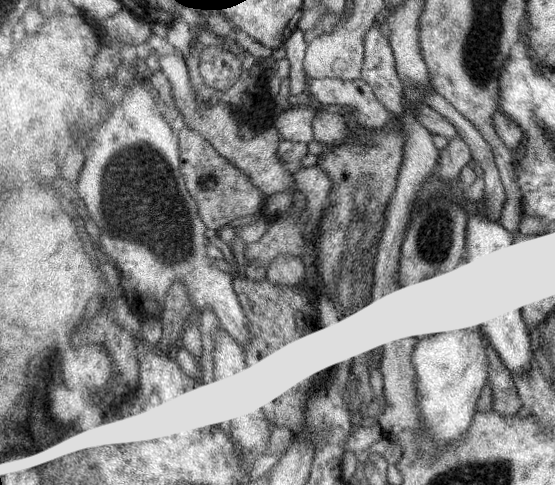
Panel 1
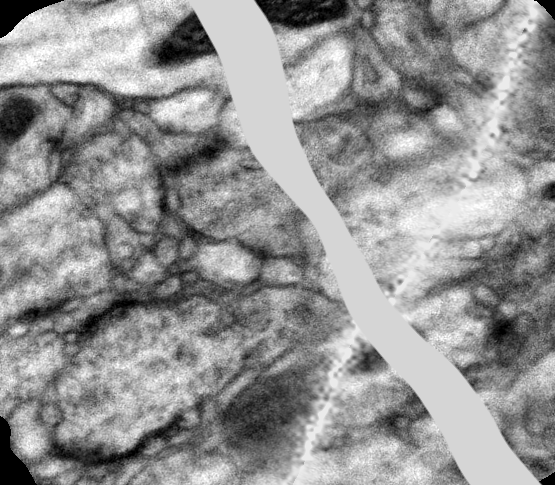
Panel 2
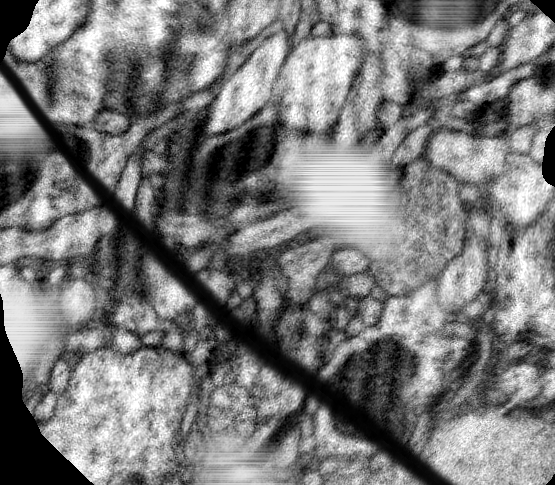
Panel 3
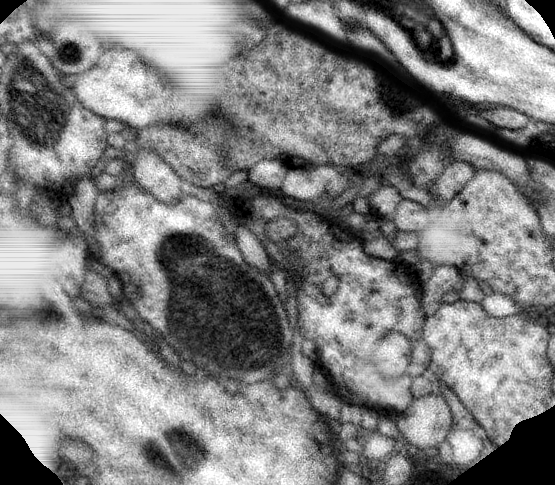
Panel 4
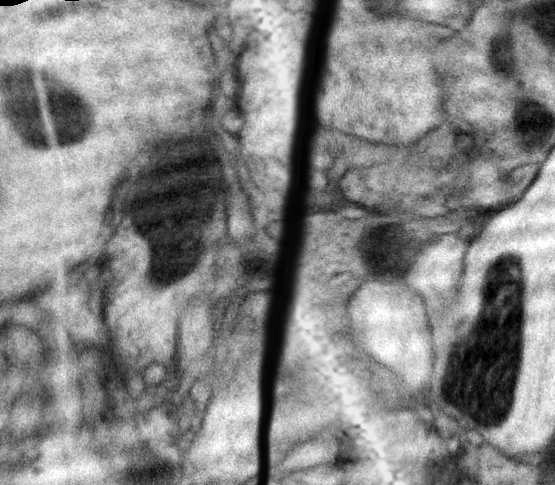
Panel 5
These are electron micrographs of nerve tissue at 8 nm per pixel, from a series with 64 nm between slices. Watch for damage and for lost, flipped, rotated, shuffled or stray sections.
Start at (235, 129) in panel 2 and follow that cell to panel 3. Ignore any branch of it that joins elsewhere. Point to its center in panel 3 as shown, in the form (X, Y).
(310, 81)

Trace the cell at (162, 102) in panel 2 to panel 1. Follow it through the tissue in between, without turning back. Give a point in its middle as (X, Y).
(490, 245)

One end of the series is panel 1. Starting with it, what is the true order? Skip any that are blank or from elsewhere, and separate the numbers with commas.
1, 3, 4, 5, 2

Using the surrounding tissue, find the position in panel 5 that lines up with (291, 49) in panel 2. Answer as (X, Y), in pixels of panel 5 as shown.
(436, 324)

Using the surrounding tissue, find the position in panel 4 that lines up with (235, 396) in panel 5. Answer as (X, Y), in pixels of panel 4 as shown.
(157, 120)

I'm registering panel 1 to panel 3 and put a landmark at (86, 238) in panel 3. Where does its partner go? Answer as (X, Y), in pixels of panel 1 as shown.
(392, 0)

